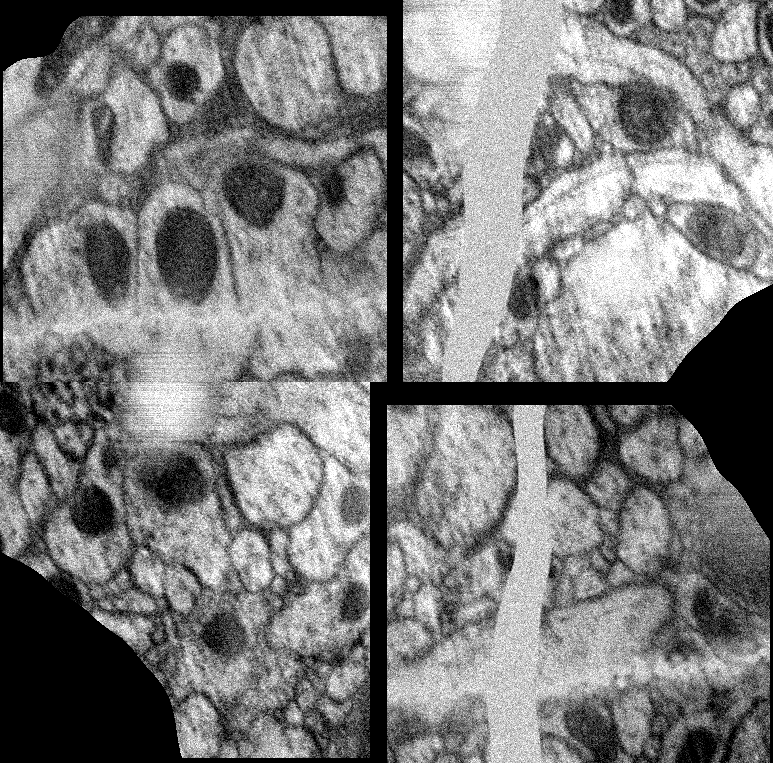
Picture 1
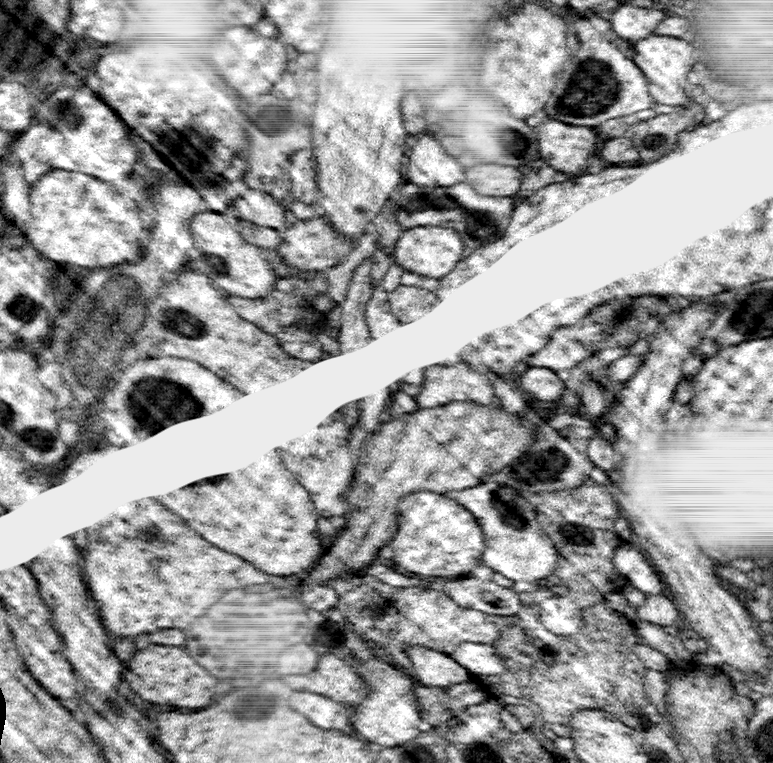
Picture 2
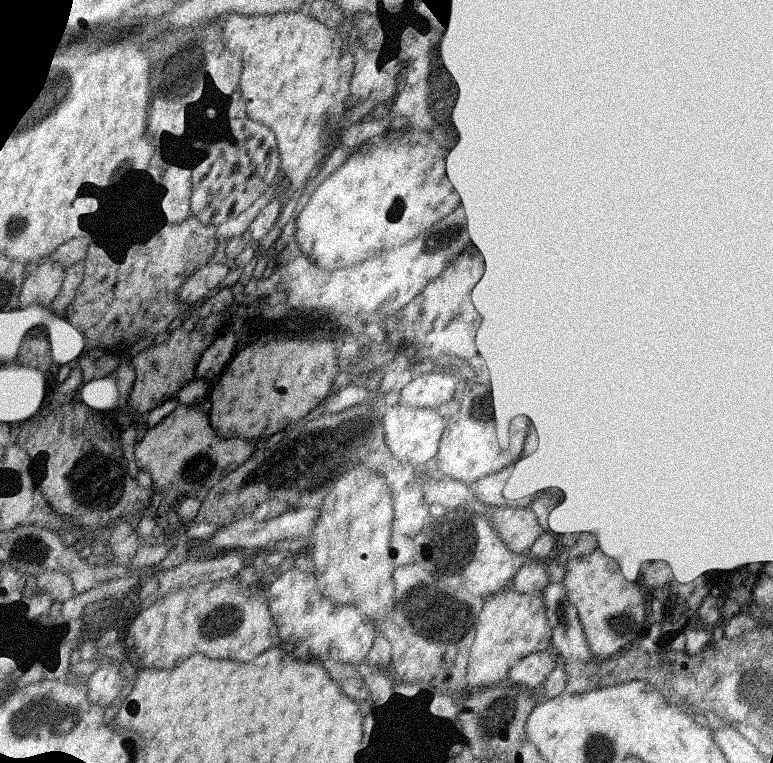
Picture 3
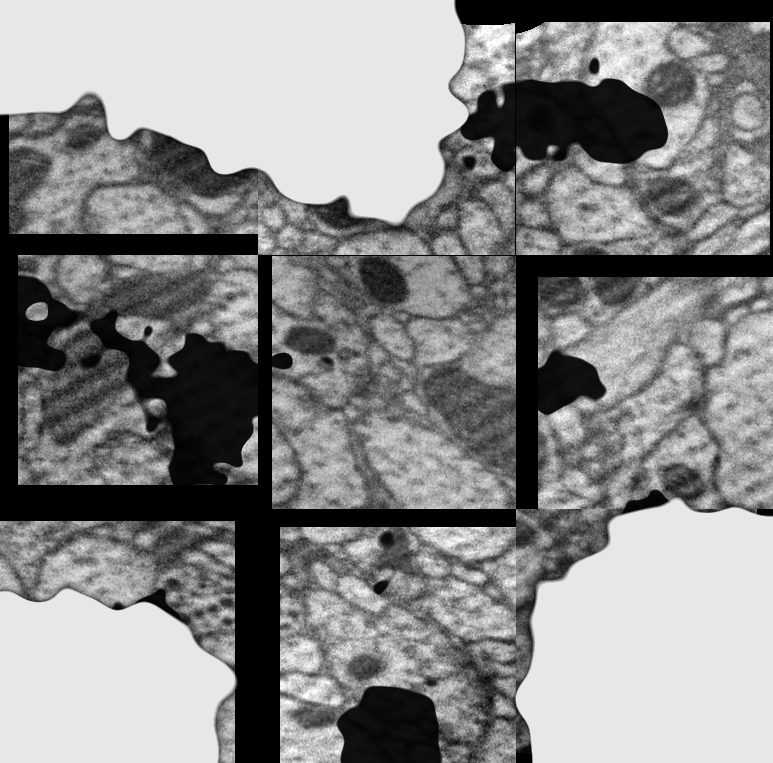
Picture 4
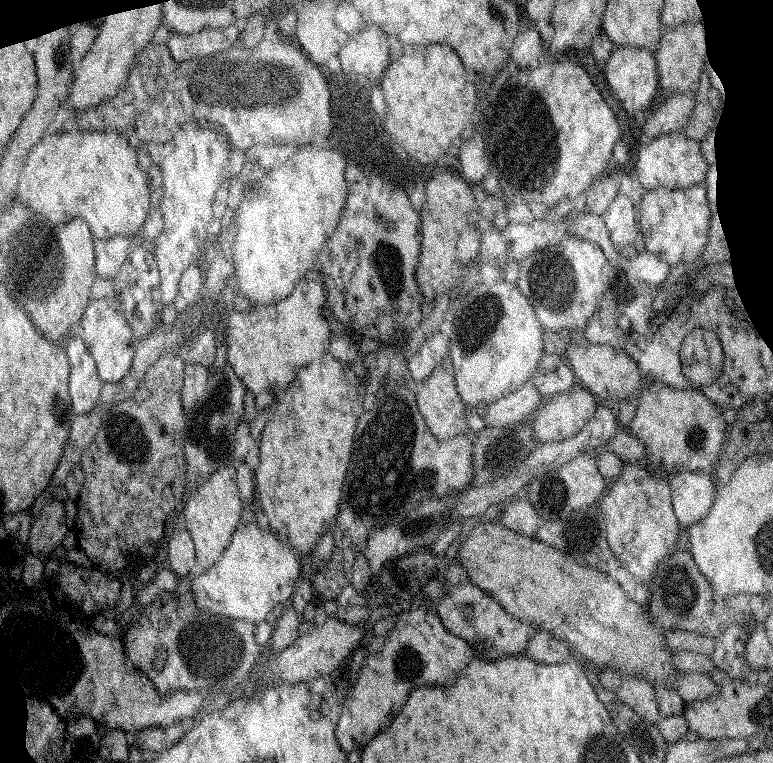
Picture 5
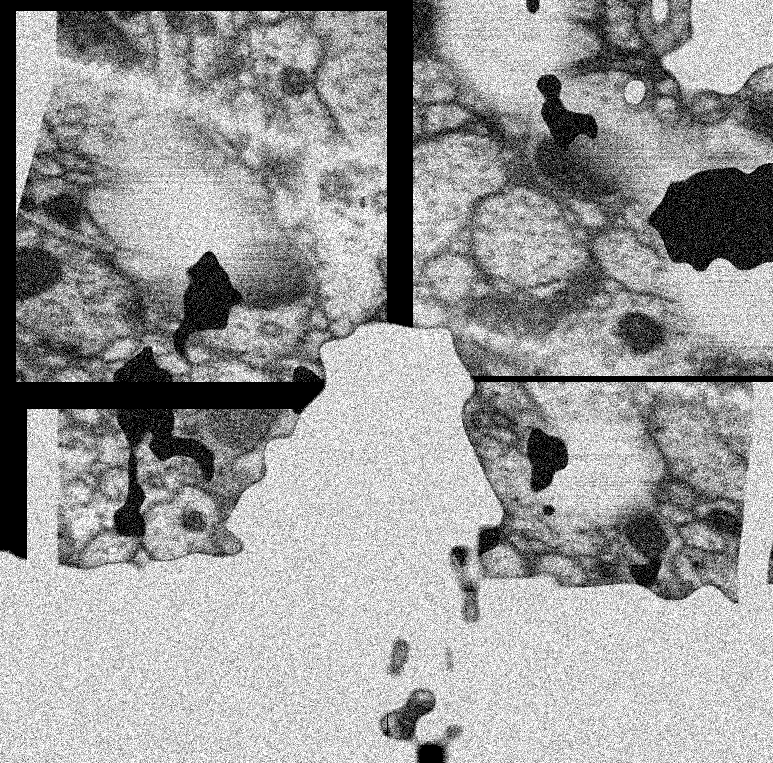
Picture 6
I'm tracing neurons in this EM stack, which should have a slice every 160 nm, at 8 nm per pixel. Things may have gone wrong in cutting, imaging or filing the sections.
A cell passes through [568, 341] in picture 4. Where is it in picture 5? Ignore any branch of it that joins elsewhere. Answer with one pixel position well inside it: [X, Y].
[519, 517]

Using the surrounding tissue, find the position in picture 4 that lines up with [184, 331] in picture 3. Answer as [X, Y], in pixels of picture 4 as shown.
[424, 608]

